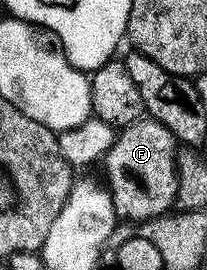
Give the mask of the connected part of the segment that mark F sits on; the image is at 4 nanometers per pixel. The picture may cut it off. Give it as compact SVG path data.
M150 116L139 117L119 130L116 142L104 156L102 168L108 176L106 188L112 197L117 218L124 223L149 221L163 217L176 205L178 175L176 174L176 136Z

